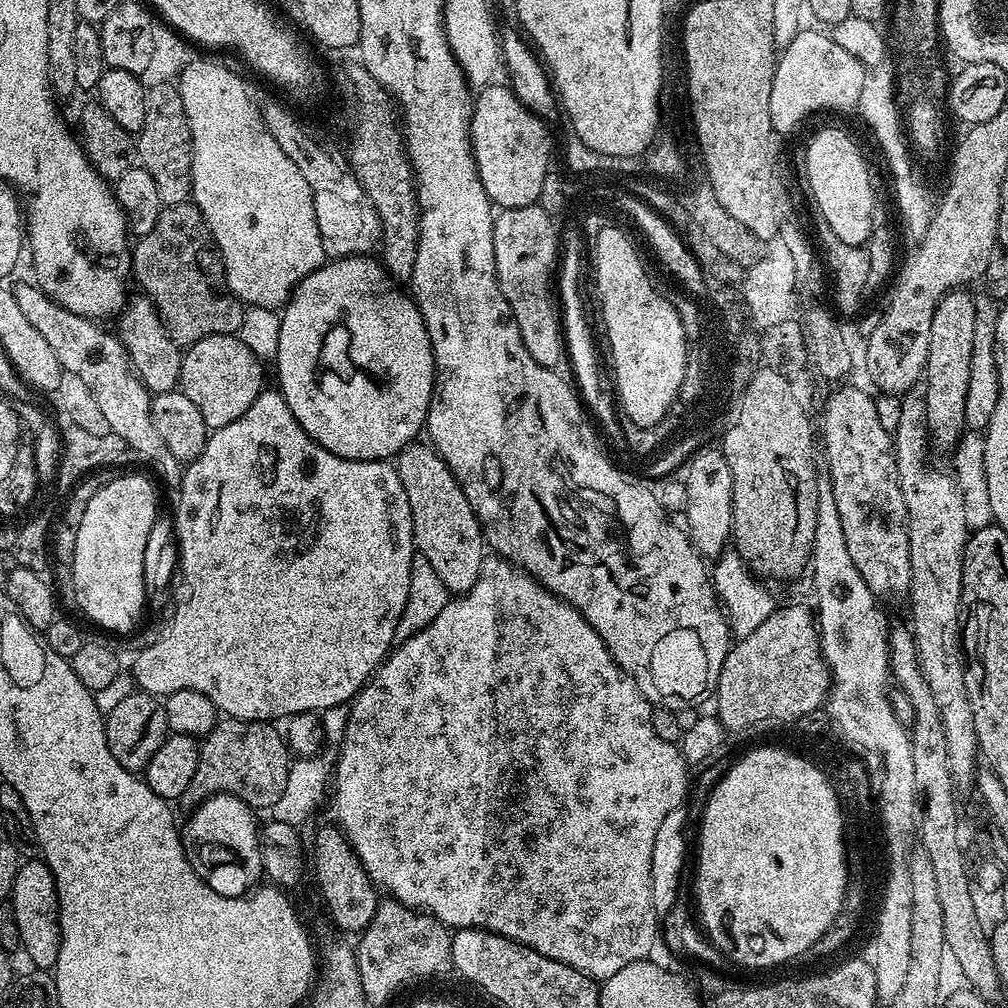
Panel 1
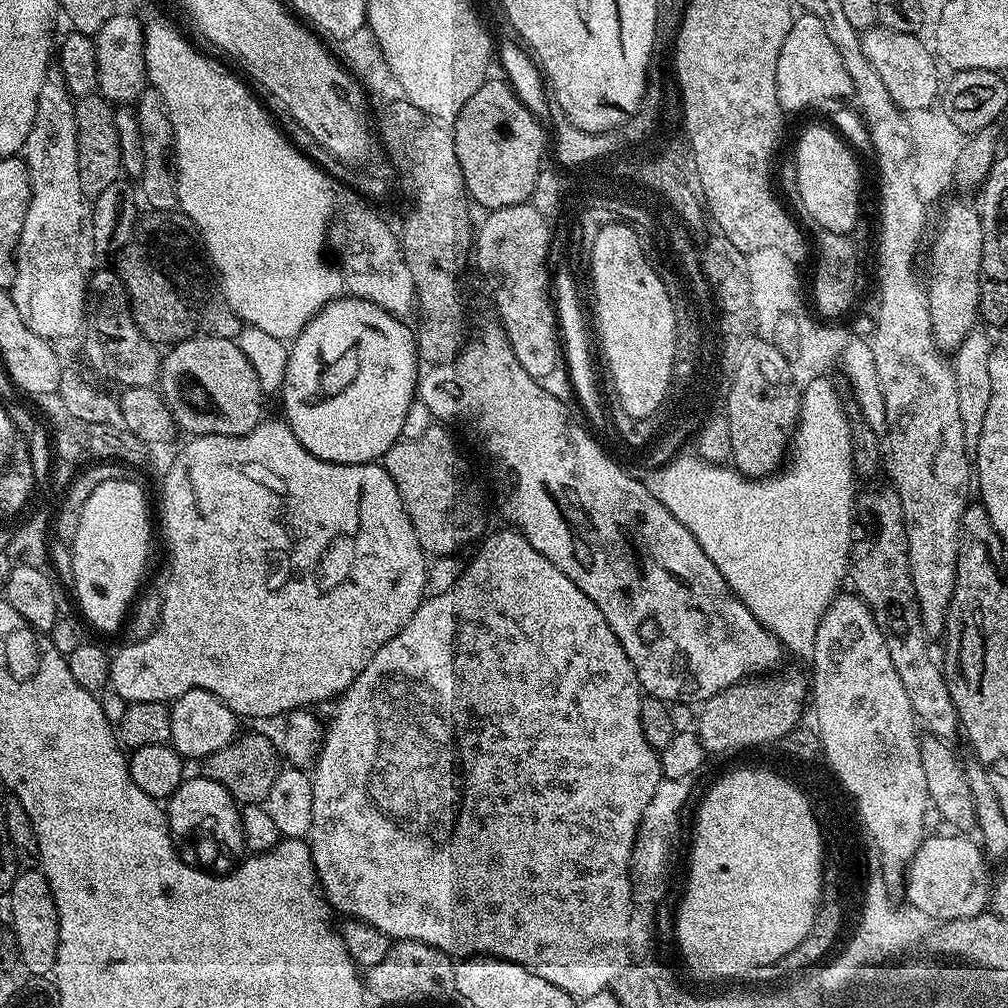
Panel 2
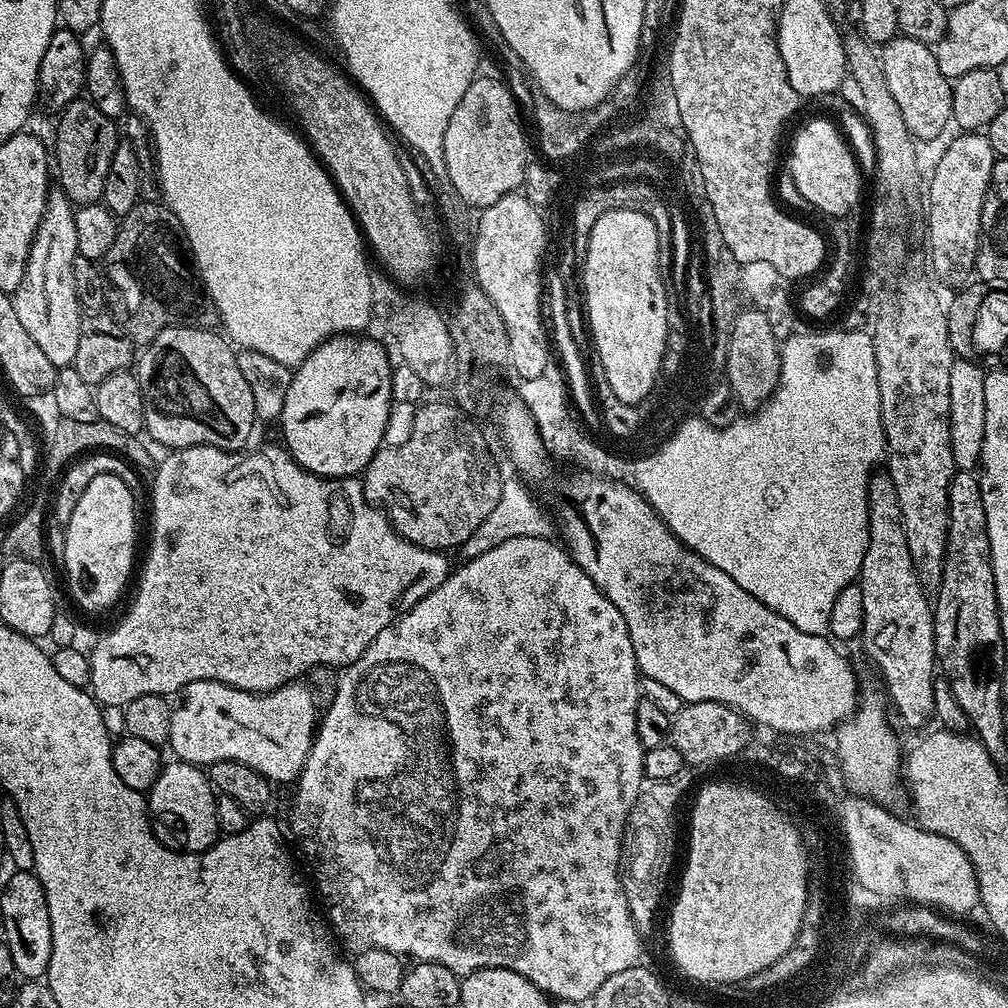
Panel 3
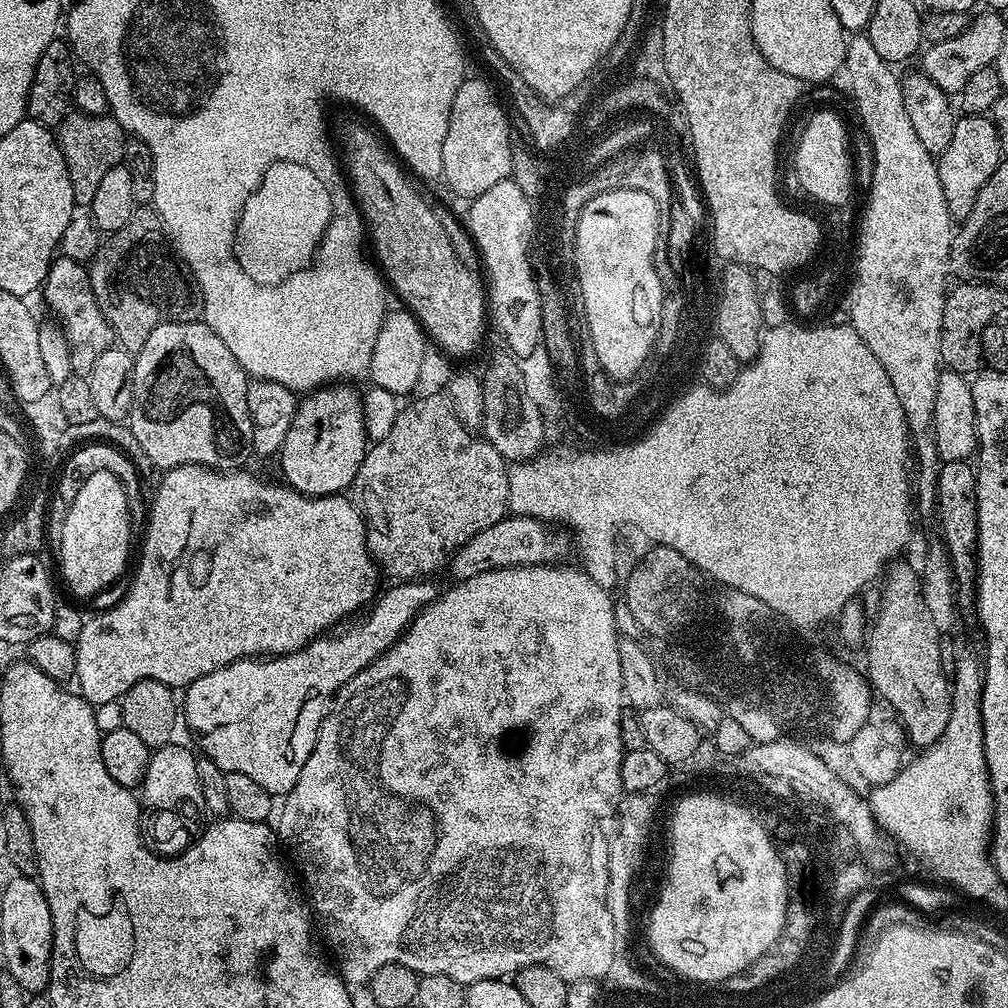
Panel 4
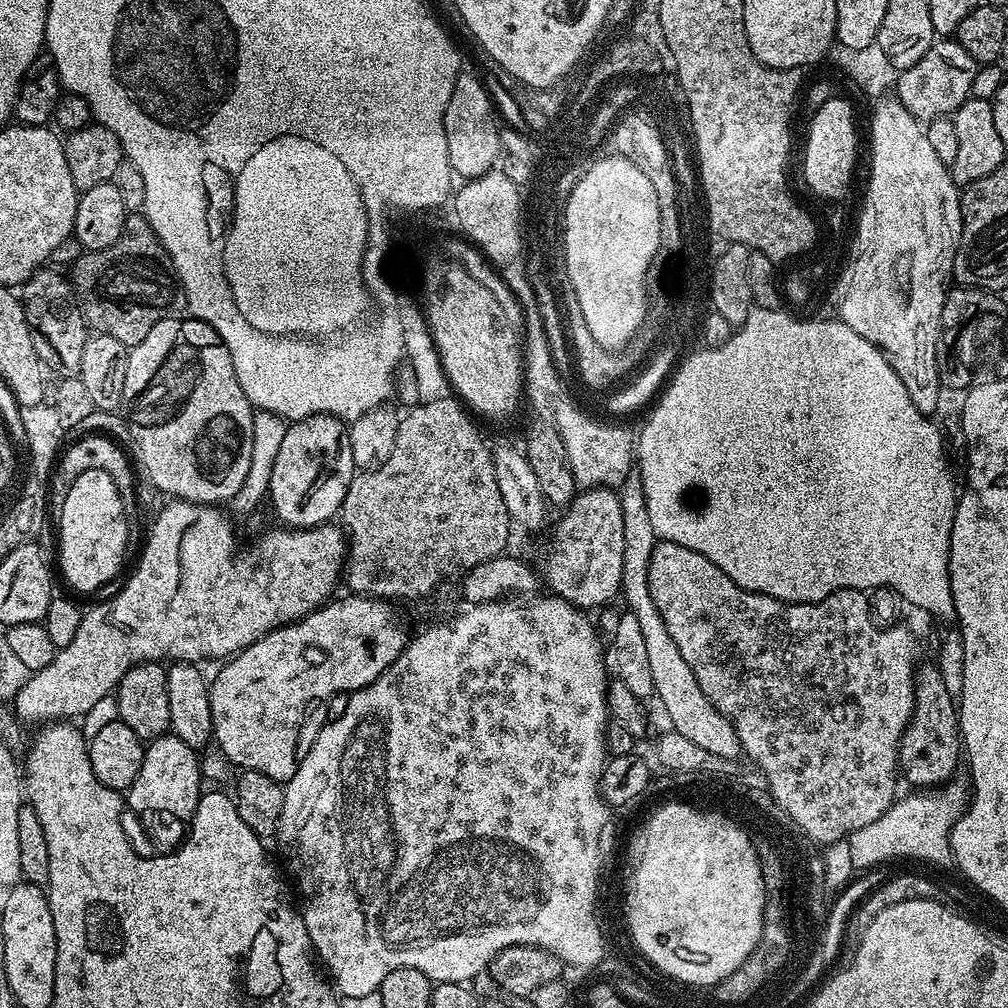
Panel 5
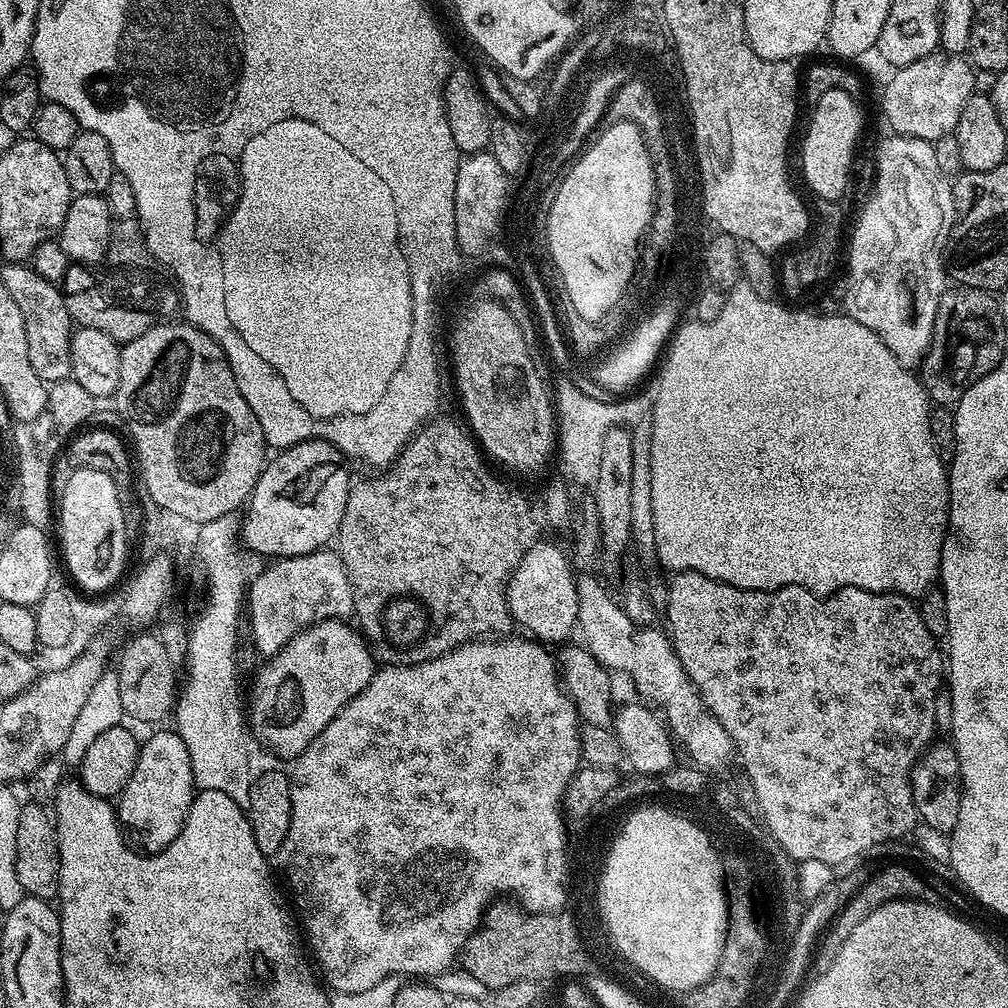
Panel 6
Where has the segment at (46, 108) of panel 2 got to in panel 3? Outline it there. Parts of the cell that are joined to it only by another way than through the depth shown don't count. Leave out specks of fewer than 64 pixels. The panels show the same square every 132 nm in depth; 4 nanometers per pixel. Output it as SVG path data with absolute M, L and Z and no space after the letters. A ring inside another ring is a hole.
M61 190L49 191L42 222L30 246L22 282L11 293L12 305L22 326L57 368L75 363L81 337L80 295L74 282L74 262L78 255L75 217L76 208L68 195Z

